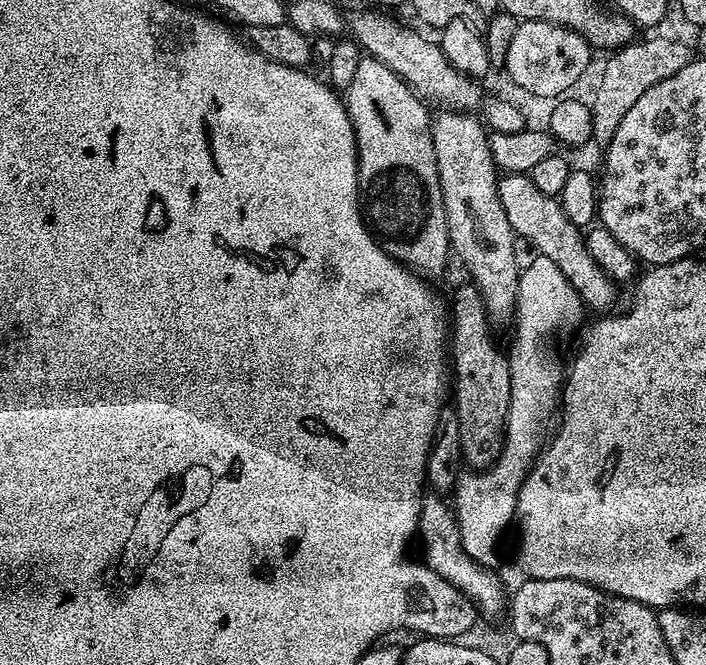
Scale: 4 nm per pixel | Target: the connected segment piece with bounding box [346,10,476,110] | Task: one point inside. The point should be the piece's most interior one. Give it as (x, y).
(420, 62)

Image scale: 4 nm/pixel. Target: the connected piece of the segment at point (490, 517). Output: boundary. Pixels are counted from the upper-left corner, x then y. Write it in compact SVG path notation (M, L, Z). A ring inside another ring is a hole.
M536 254L529 265L521 267L514 317L516 329L512 332L512 345L507 345L506 348L510 366L510 410L506 414L504 445L496 461L488 468L461 471L454 493L454 511L460 544L470 554L470 558L485 564L490 569L497 567L496 563L500 560L500 539L513 523L520 487L541 451L540 427L547 422L548 416L557 415L558 405L562 400L562 364L560 368L556 335L559 332L572 332L576 327L579 329L585 323L584 312L586 313L586 305L582 302L582 298L574 290L574 286L566 282L566 274L562 274L562 270L558 270L558 266L550 262L550 258Z

